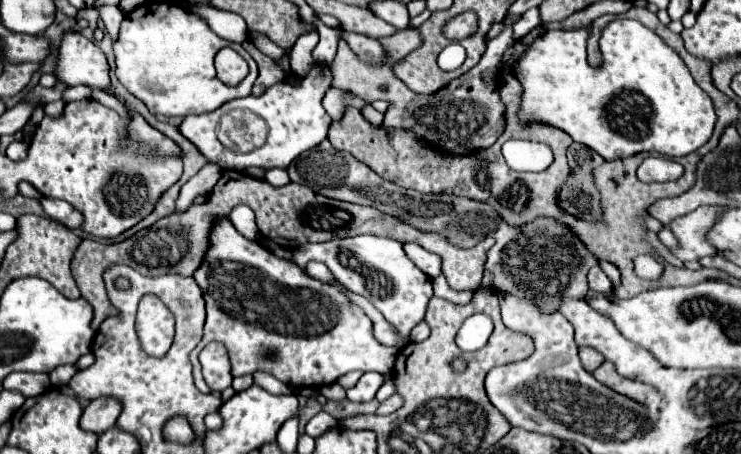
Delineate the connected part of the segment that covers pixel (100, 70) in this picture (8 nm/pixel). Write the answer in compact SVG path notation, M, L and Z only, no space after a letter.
M67 30L57 48L55 78L65 86L89 86L103 92L113 92L109 64L99 46L87 40L77 30Z

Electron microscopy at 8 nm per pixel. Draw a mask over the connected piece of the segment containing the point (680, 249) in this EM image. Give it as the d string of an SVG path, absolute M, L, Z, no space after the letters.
M701 206L691 214L685 214L681 218L675 218L669 228L677 238L677 248L673 248L673 256L677 256L681 262L689 260L699 260L703 256L717 254L713 252L713 246L705 240L705 232L709 226L713 226L715 216L723 208L713 208L713 206Z

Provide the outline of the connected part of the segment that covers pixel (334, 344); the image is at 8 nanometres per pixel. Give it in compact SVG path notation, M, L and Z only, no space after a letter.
M227 216L213 220L213 226L209 230L209 248L199 268L195 270L193 278L203 292L205 310L207 310L203 340L199 348L191 352L193 380L197 390L203 394L205 394L205 380L199 374L197 356L213 340L221 342L227 348L233 376L245 376L261 368L265 364L263 350L273 348L275 350L273 376L291 388L301 388L301 386L319 388L335 382L339 376L353 370L381 372L381 374L393 370L393 358L397 356L397 348L381 346L373 338L371 320L363 314L361 308L351 304L335 286L307 276L297 264L277 258L257 240L249 240L243 234L239 234Z

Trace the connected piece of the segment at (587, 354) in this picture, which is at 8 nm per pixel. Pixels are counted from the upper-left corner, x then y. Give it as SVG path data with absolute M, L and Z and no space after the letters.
M579 348L579 356L581 356L581 364L587 372L593 372L597 366L603 364L601 360L601 354L595 354L595 350L589 350L589 348Z

